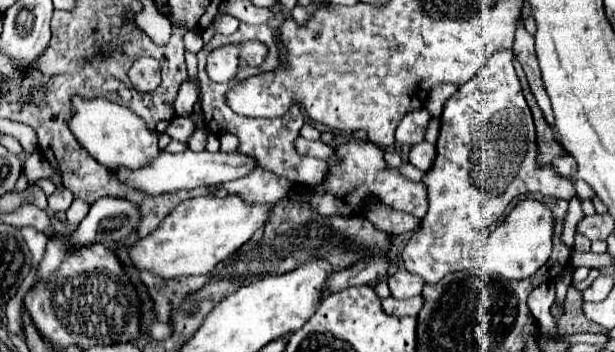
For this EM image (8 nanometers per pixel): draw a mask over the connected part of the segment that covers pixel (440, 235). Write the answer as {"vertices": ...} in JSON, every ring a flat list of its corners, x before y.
{"vertices":[[504,48,488,58,488,64,476,72,458,92,444,104,440,116,440,138,436,142,436,160,424,174,422,182,428,188,428,212,420,230,410,238,402,252,404,266,410,274,420,276,426,284,440,282,446,274,472,268,470,246,486,230,490,230,504,214,506,206,520,194,540,192,544,196,556,196,572,200,576,196,574,182,560,176,552,164,538,166,538,140,532,120,532,112,524,100,520,80,514,72,514,52]]}

